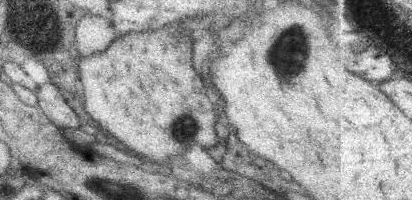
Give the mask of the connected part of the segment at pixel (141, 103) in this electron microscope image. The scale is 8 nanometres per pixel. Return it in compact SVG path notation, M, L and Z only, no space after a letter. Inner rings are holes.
M179 21L158 30L127 32L102 54L77 60L74 76L81 81L83 112L112 134L119 148L148 162L163 164L164 158L177 158L191 144L208 149L218 142L215 118L219 109L208 102L204 84L192 70L188 28L192 26ZM180 27L187 36L178 35Z

